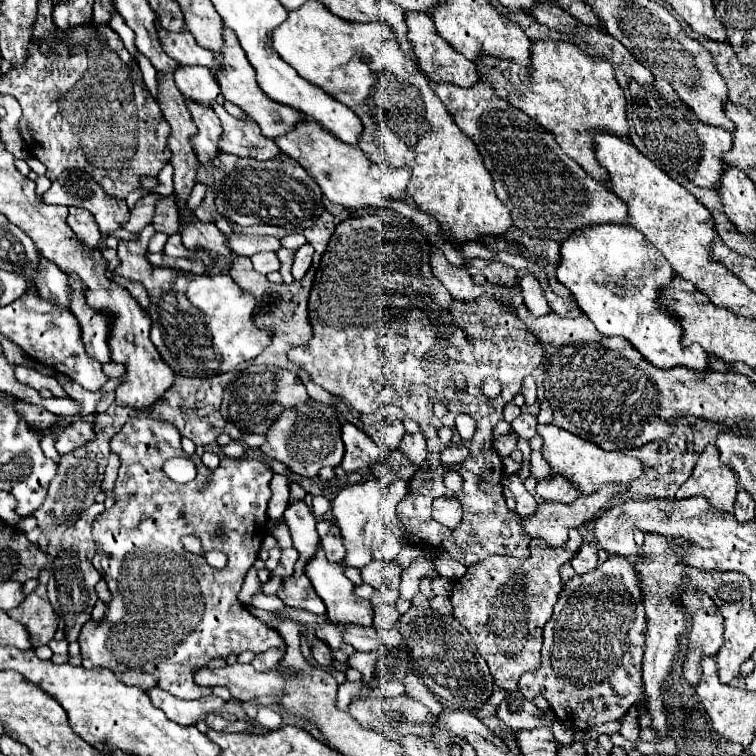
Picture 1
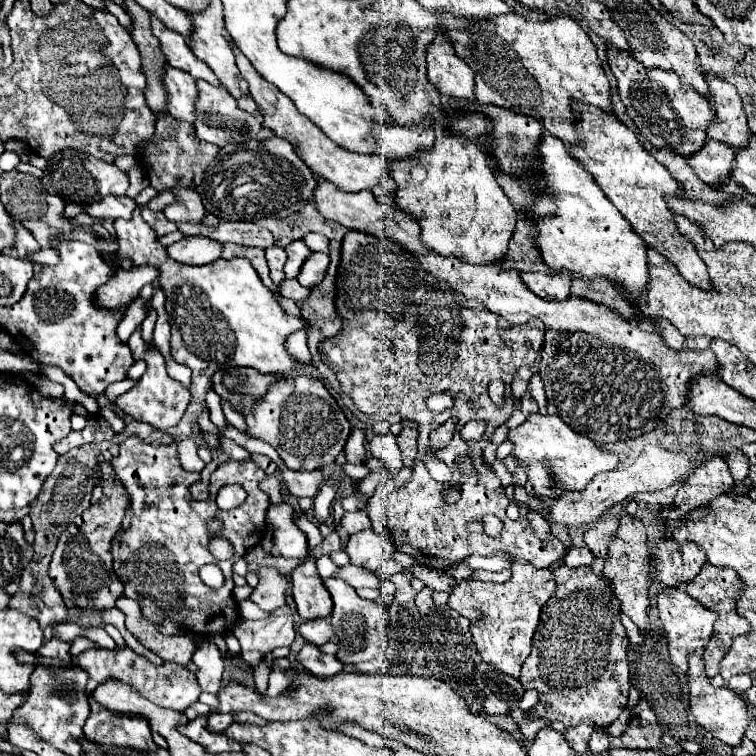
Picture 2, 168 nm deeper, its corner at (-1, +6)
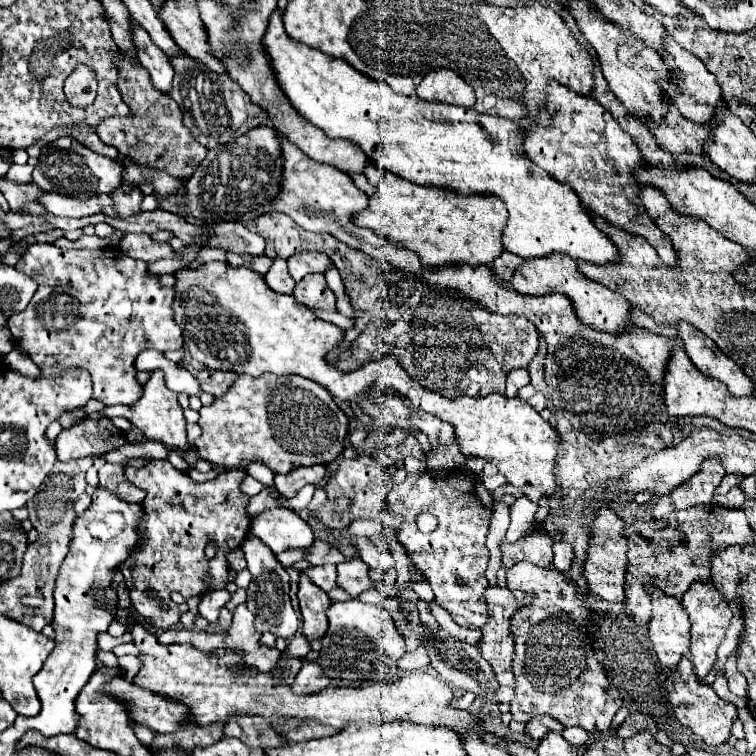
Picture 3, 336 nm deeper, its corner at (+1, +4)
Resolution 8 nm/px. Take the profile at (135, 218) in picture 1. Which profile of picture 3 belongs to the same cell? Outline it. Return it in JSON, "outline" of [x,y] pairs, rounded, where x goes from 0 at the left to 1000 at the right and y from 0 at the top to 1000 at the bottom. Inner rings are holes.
{"outline":[[[58,254],[50,262],[50,270],[71,286],[90,286],[90,283],[122,286],[127,280],[135,280],[140,272],[146,272],[146,267],[148,265],[143,257],[130,257],[119,265],[101,265],[95,259],[79,259],[74,254]]]}

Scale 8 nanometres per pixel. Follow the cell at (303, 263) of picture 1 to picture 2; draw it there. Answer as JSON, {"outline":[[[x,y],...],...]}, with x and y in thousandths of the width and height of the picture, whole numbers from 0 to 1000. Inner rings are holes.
{"outline":[[[410,333],[410,339],[402,344],[397,362],[394,362],[394,373],[402,381],[413,381],[413,376],[421,376],[429,368],[434,352],[434,336],[429,333]]]}

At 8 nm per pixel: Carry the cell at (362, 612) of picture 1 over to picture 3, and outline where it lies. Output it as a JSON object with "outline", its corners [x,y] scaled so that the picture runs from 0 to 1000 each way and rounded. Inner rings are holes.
{"outline":[[[476,794],[444,796],[434,804],[437,831],[426,844],[426,860],[418,878],[431,889],[434,897],[447,899],[492,899],[492,902],[524,902],[529,886],[524,876],[537,862],[537,849],[526,839],[519,815],[492,799]]]}

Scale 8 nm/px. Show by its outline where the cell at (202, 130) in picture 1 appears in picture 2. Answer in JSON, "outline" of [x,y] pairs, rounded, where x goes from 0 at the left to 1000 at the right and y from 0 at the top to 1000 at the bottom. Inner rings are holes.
{"outline":[[[222,87],[217,111],[222,111],[222,146],[233,159],[257,164],[259,161],[259,135],[262,135],[262,116],[259,106],[238,95],[228,87]]]}

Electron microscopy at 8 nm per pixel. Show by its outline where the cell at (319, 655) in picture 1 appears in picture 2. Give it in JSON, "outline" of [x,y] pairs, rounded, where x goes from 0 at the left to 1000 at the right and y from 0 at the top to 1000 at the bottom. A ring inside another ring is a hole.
{"outline":[[[402,852],[402,857],[394,865],[394,873],[407,889],[413,889],[421,897],[437,897],[452,889],[452,876],[444,868],[429,865],[418,852]]]}

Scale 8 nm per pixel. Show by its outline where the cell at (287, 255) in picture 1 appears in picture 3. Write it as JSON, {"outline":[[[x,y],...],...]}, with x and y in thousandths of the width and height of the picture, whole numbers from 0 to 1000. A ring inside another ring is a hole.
{"outline":[[[399,333],[399,336],[392,336],[381,344],[381,354],[384,354],[384,365],[397,373],[405,362],[413,362],[413,360],[423,360],[429,362],[434,354],[437,354],[437,341],[426,333]]]}

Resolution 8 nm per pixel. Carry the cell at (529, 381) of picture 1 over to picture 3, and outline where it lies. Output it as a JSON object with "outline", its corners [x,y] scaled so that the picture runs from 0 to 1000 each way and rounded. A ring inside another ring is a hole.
{"outline":[[[677,489],[675,495],[672,495],[672,505],[669,505],[669,524],[672,526],[680,526],[683,524],[683,519],[690,513],[690,511],[696,511],[696,508],[701,508],[701,497],[698,497],[698,489]]]}

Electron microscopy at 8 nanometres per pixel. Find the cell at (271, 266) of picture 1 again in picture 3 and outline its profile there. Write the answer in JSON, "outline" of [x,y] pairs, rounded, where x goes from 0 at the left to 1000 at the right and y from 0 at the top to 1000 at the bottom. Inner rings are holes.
{"outline":[[[362,344],[360,354],[354,357],[354,362],[349,365],[352,376],[362,384],[362,386],[370,386],[370,389],[386,389],[389,384],[389,370],[384,368],[381,362],[381,352],[378,352],[378,344]]]}

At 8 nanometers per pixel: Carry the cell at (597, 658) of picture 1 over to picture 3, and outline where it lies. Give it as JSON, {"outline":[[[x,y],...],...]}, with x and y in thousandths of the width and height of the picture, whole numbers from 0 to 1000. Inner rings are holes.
{"outline":[[[685,743],[669,762],[677,780],[706,786],[675,820],[675,836],[680,841],[677,889],[683,897],[683,926],[675,929],[677,950],[696,958],[704,947],[725,944],[743,960],[765,960],[783,974],[802,968],[823,934],[823,918],[807,905],[796,878],[783,870],[778,873],[783,857],[772,823],[783,810],[775,804],[772,788],[733,751]]]}

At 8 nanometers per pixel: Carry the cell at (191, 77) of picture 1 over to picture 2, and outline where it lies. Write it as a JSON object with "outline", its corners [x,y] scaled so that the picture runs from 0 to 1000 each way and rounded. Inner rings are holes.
{"outline":[[[201,21],[201,45],[206,45],[206,50],[212,53],[214,63],[217,63],[217,71],[222,74],[222,85],[230,87],[230,90],[238,90],[249,98],[254,98],[257,103],[265,103],[265,106],[272,106],[278,111],[290,112],[291,108],[278,90],[272,90],[262,77],[259,71],[254,69],[254,63],[249,61],[249,56],[228,42],[228,40],[220,40],[212,26],[204,26]]]}

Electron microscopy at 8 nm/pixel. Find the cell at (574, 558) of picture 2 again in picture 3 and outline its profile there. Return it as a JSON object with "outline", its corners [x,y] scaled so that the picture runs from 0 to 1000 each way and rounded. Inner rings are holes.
{"outline":[[[735,714],[733,717],[733,751],[741,754],[741,757],[751,757],[754,754],[754,746],[757,746],[757,738],[759,738],[759,730],[757,730],[757,722],[746,714]]]}

